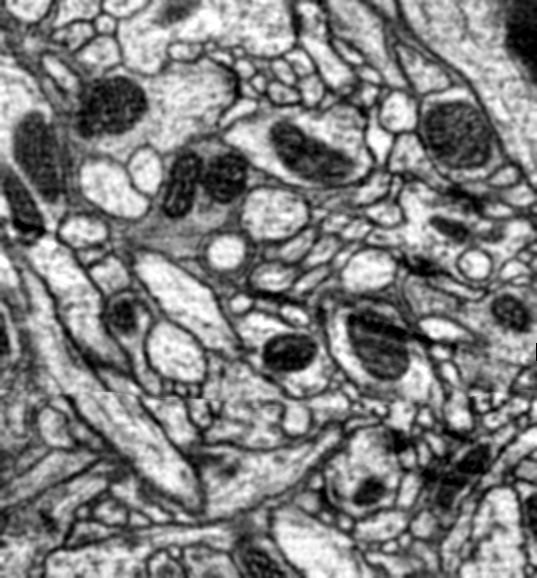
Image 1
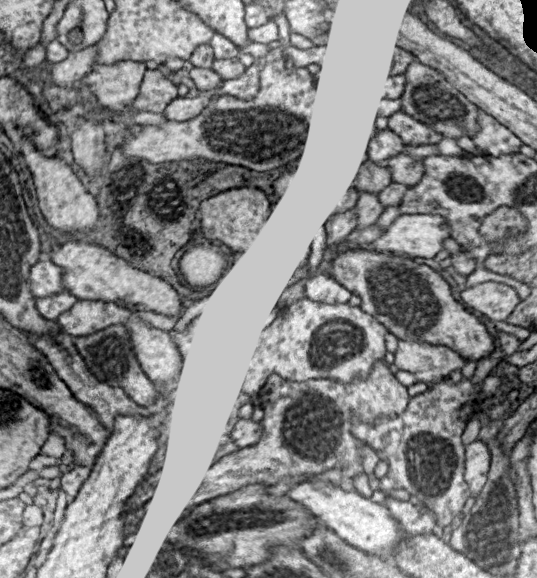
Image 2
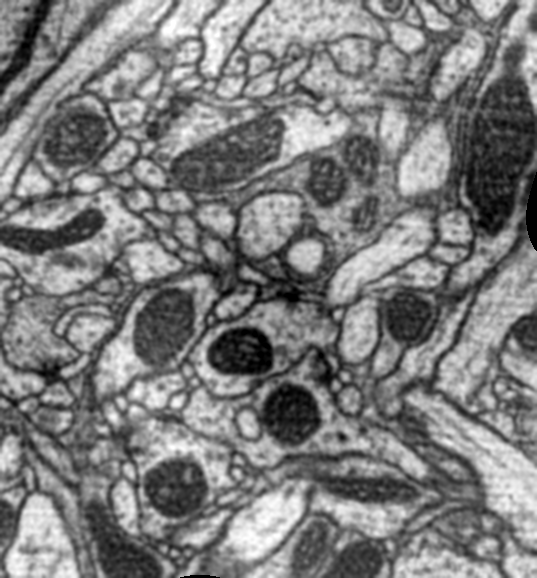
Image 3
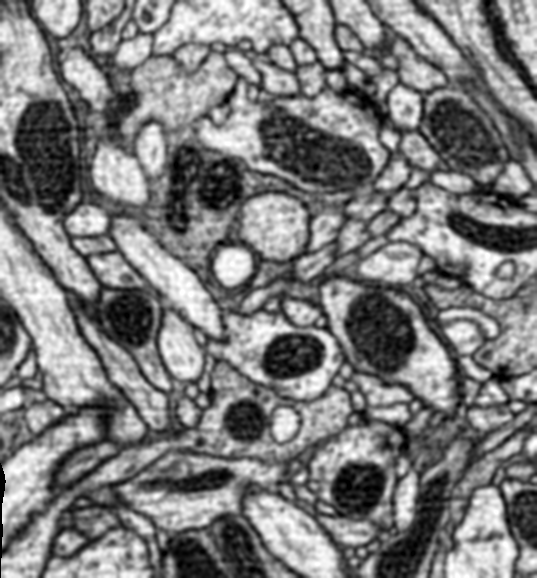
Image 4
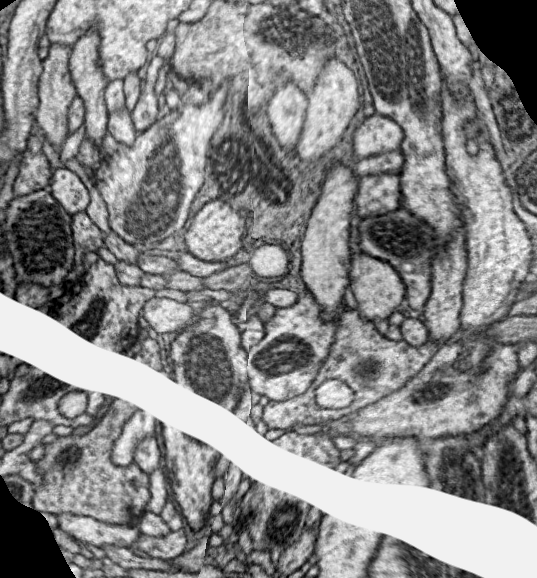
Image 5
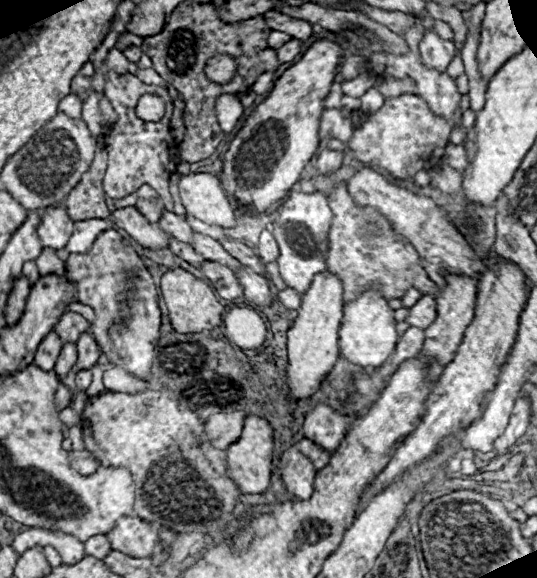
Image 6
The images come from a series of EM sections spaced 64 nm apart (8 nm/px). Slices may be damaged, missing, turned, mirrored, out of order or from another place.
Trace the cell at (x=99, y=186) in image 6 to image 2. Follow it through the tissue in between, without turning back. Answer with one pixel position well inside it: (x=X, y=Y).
(x=412, y=131)

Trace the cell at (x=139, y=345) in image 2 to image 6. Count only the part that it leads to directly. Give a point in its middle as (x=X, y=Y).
(x=368, y=334)

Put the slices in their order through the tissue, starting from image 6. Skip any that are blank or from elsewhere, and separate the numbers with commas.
6, 1, 5, 4, 3, 2

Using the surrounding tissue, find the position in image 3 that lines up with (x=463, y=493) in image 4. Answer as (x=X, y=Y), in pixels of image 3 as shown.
(x=64, y=501)

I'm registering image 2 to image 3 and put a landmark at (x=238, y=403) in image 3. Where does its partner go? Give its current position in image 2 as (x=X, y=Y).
(x=353, y=394)

